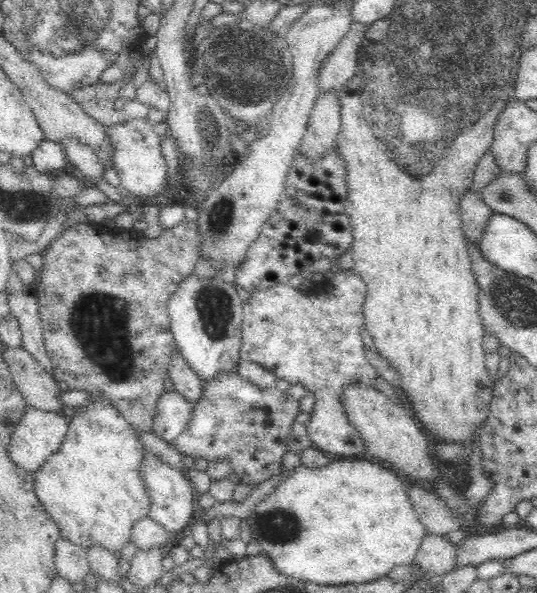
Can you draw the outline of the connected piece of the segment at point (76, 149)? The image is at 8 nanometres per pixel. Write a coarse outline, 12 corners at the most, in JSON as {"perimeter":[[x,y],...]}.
{"perimeter":[[72,136],[61,138],[69,166],[96,186],[105,169],[98,150]]}

